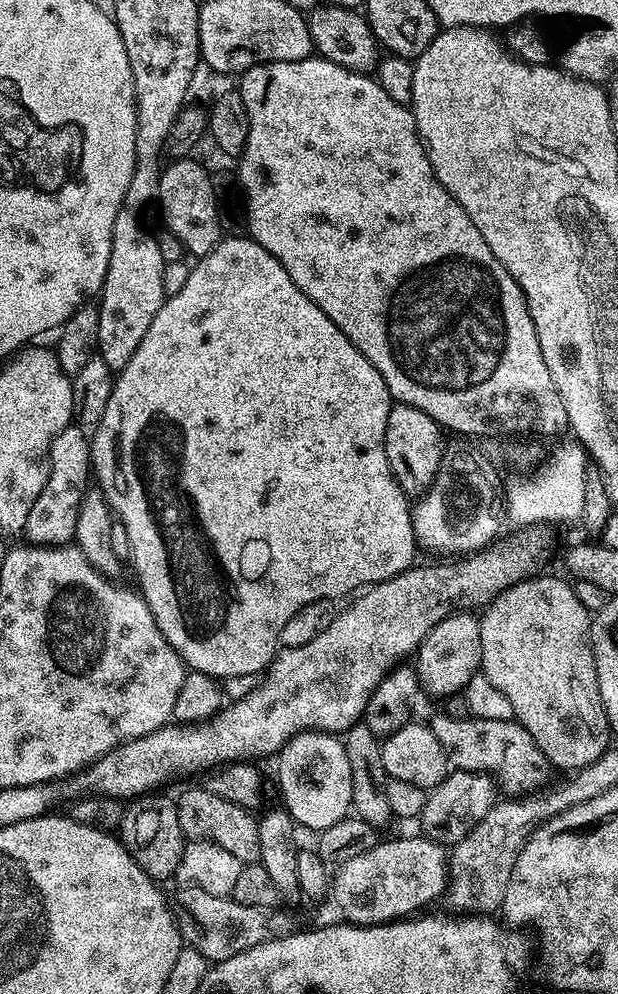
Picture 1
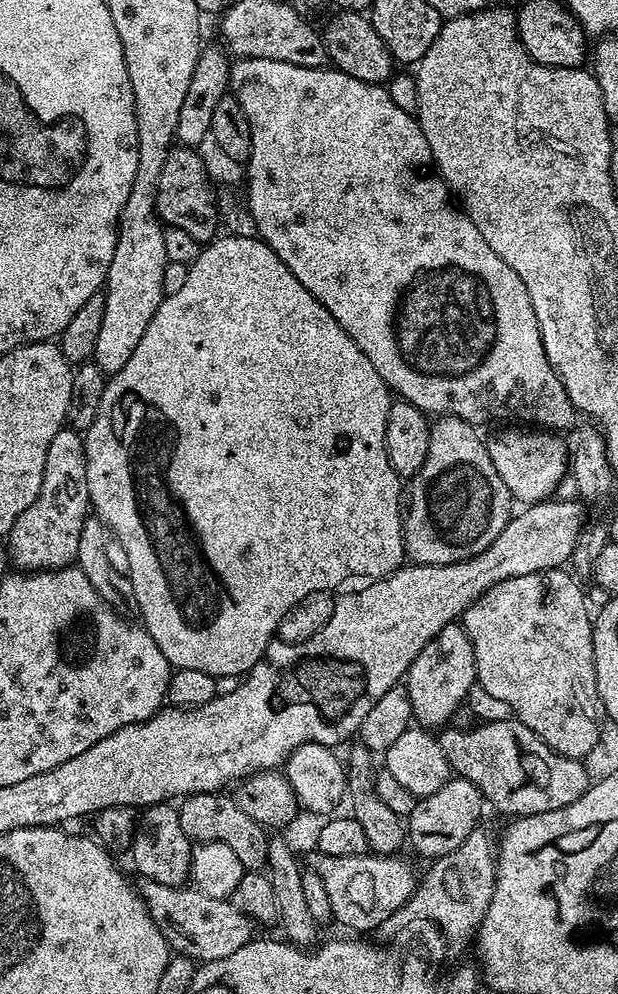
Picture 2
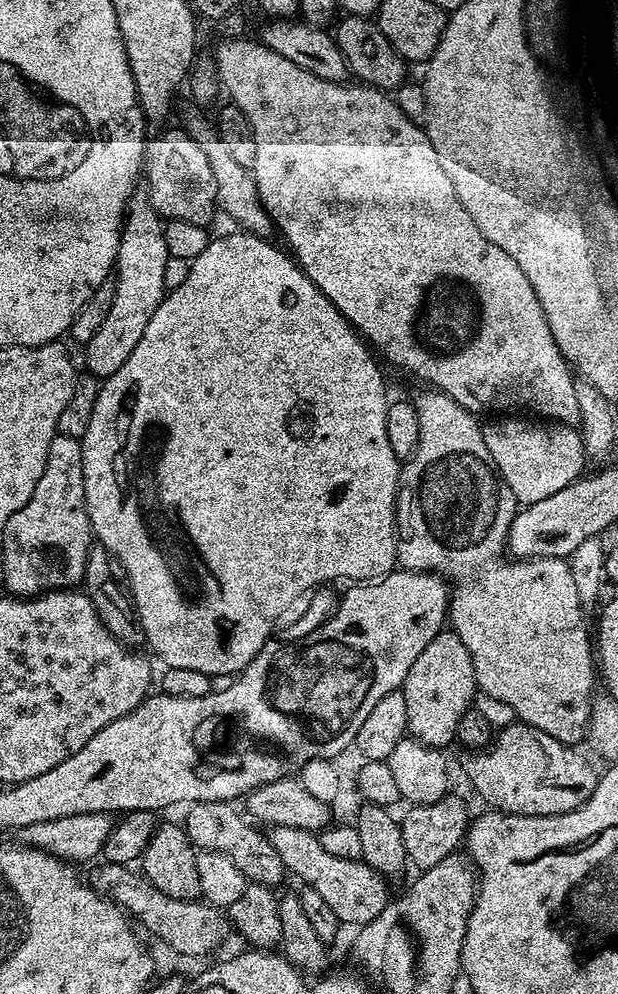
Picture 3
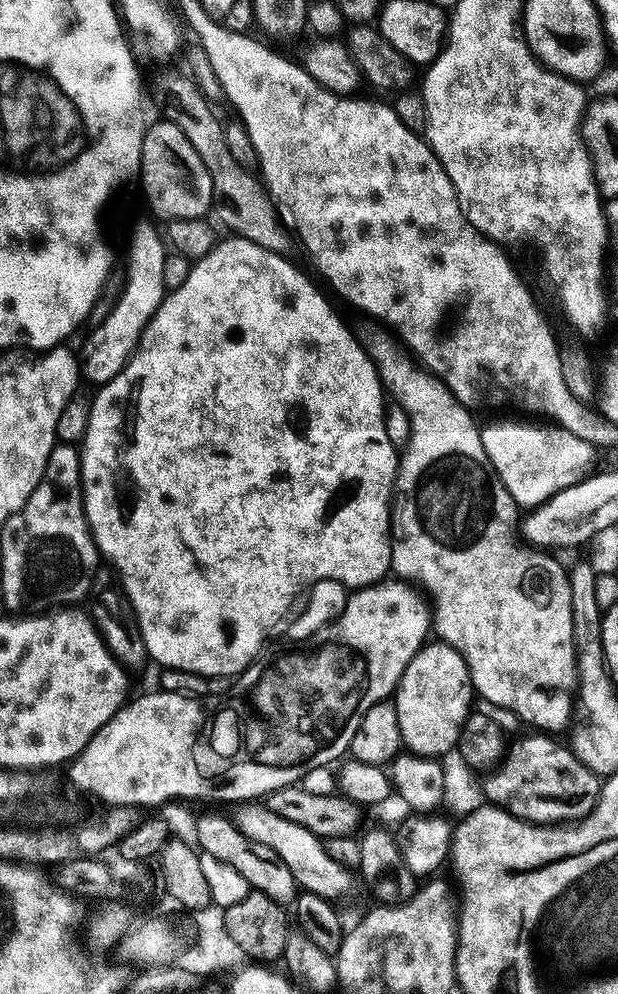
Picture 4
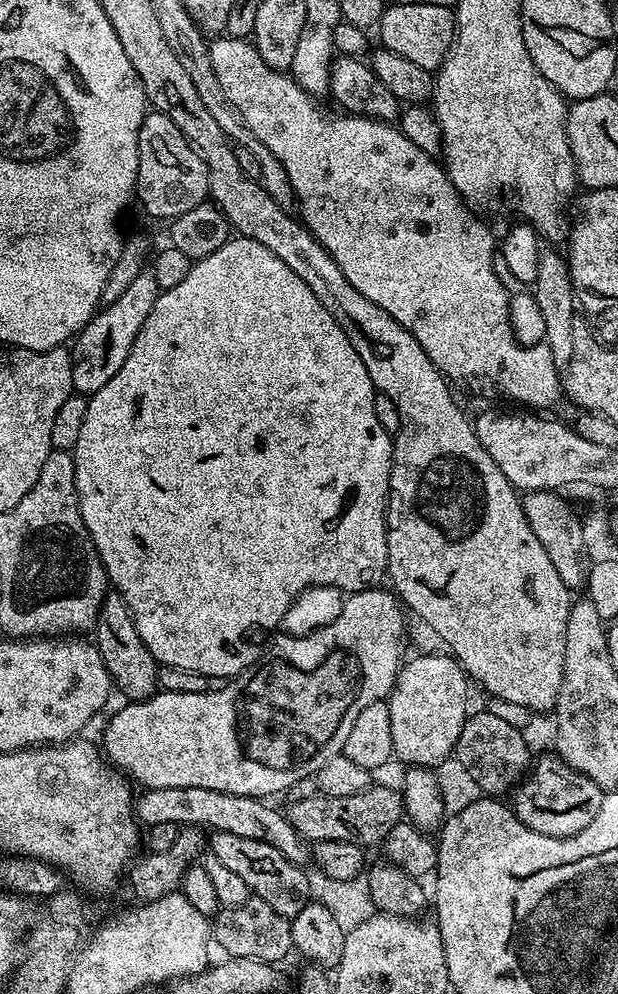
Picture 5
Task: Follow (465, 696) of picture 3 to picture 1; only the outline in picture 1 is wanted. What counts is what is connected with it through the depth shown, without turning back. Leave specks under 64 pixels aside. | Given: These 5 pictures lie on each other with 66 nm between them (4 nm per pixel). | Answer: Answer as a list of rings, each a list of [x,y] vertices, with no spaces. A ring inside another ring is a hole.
[[[461,610],[442,618],[420,644],[414,656],[421,689],[432,696],[447,698],[463,693],[470,678],[480,672],[480,621],[471,611]]]

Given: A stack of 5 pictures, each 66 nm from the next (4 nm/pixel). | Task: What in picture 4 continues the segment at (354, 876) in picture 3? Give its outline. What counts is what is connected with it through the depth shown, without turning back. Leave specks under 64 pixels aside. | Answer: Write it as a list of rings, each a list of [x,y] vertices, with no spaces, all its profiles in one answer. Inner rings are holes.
[[[241,801],[235,805],[236,810],[230,814],[233,825],[246,838],[259,842],[262,846],[273,849],[286,866],[290,867],[291,874],[294,875],[297,885],[303,890],[319,894],[331,900],[338,899],[347,890],[350,884],[351,873],[349,869],[335,862],[332,857],[326,854],[324,843],[321,837],[316,836],[312,831],[304,826],[299,826],[296,822],[282,818],[280,814],[274,813],[261,801]]]

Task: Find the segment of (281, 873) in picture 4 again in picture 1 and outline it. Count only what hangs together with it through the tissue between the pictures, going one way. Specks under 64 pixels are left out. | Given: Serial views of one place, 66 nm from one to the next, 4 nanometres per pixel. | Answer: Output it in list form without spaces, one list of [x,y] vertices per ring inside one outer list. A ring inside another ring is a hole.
[[[207,786],[188,788],[181,796],[175,797],[178,810],[178,826],[182,826],[182,834],[188,840],[212,840],[222,850],[230,850],[241,865],[255,864],[260,859],[258,850],[258,820],[249,809],[238,806],[234,802],[226,802],[226,798],[218,798]]]

